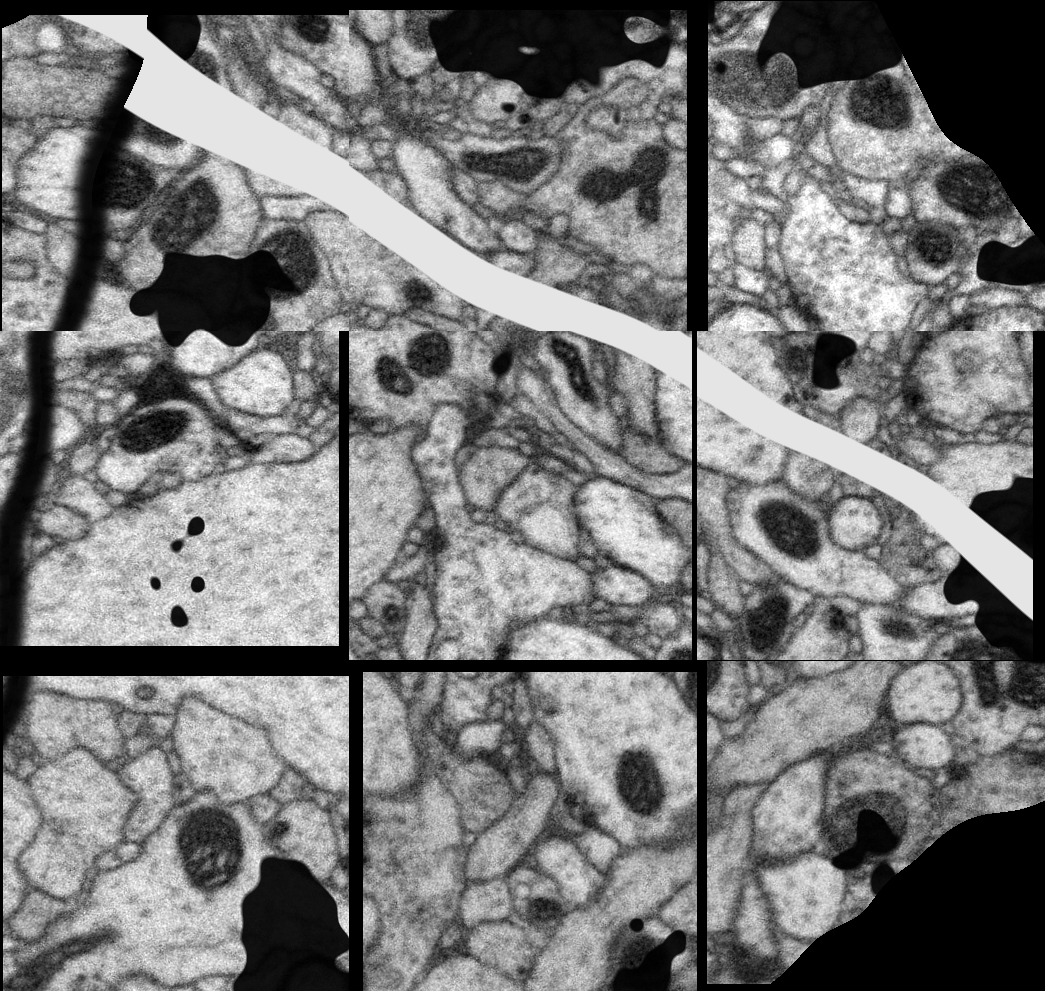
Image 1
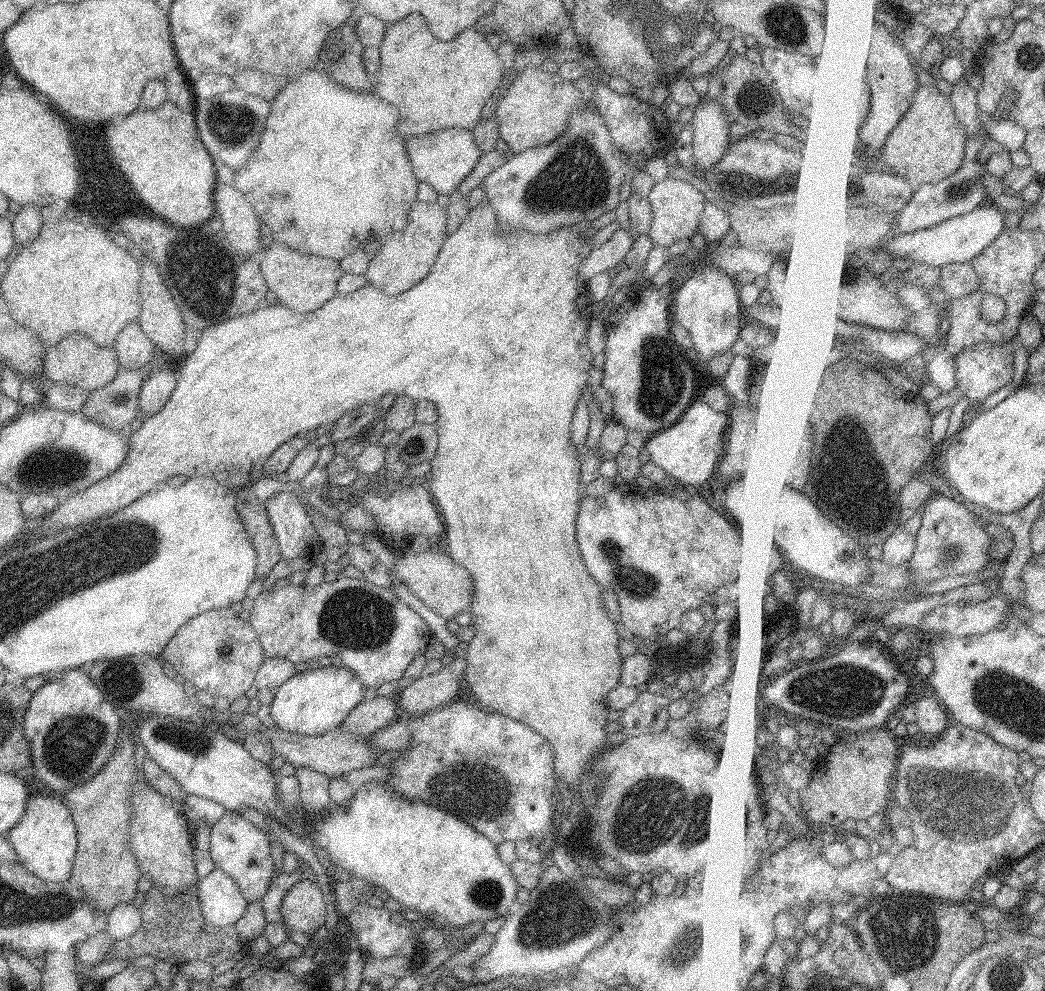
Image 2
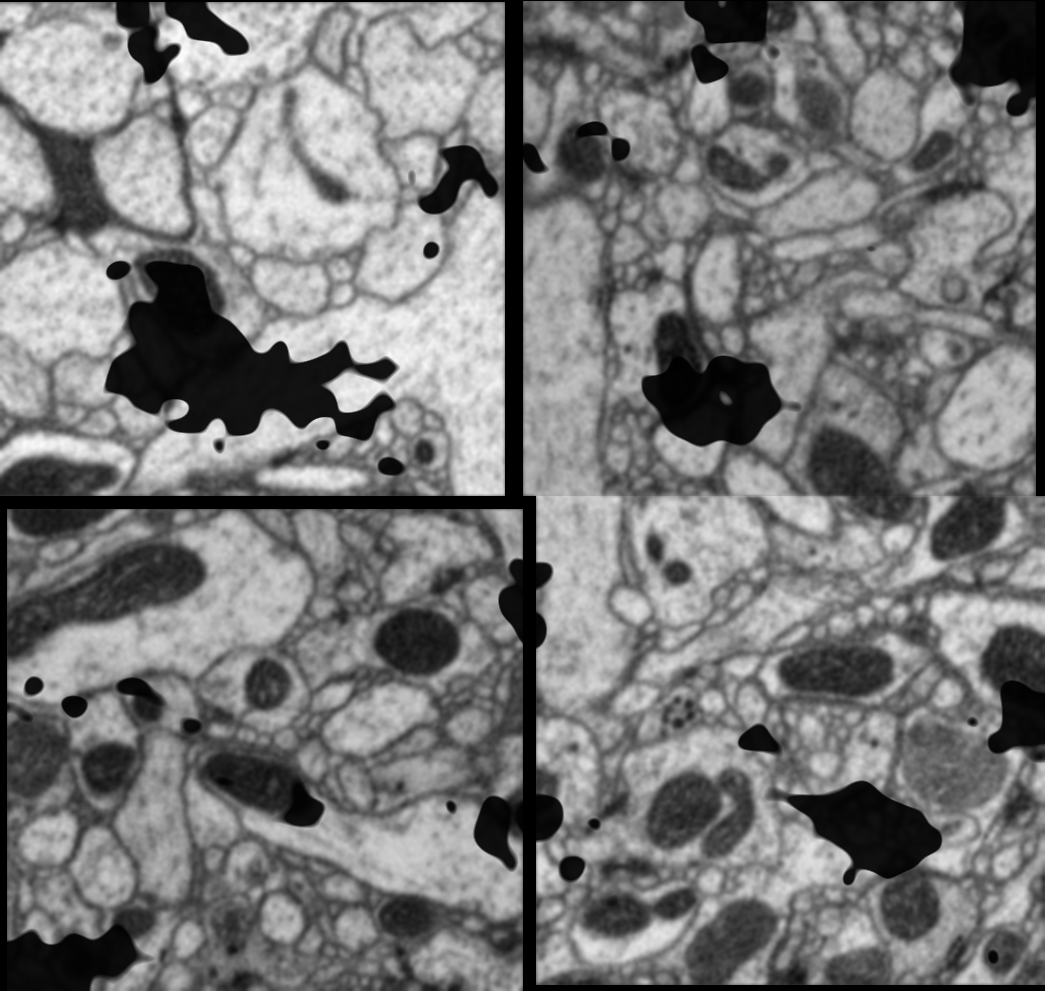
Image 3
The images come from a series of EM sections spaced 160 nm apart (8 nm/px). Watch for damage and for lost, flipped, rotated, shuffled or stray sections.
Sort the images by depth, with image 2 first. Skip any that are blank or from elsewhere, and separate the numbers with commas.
2, 3, 1

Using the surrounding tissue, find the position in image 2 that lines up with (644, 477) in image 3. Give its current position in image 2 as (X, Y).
(630, 478)

